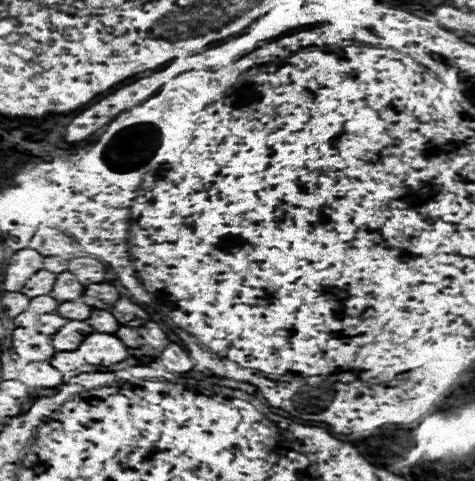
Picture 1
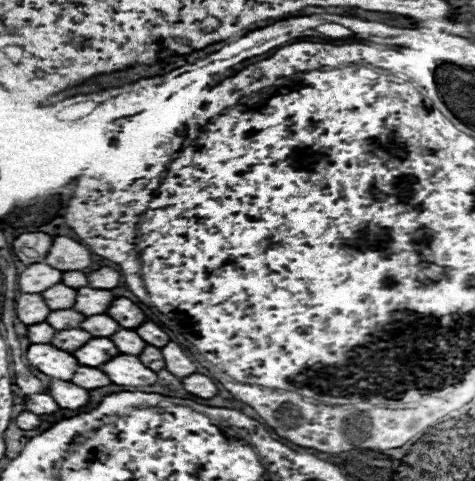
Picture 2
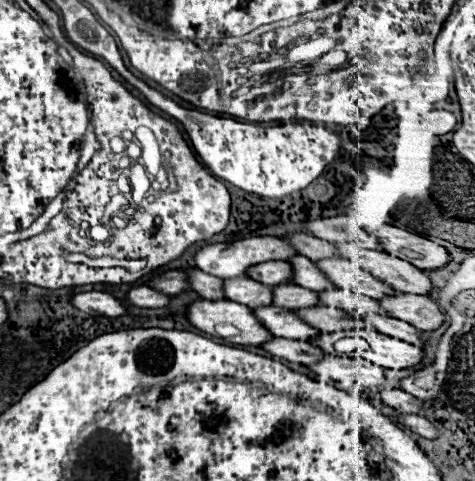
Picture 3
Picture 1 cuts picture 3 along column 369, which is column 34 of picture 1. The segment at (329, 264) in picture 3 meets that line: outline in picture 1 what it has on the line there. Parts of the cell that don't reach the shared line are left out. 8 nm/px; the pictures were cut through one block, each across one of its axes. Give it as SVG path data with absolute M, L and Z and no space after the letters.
M38 270L36 274L32 274L32 278L28 278L28 282L24 284L24 290L20 290L20 292L26 294L28 298L48 294L54 286L54 280L56 280L56 274L52 274L48 270Z

